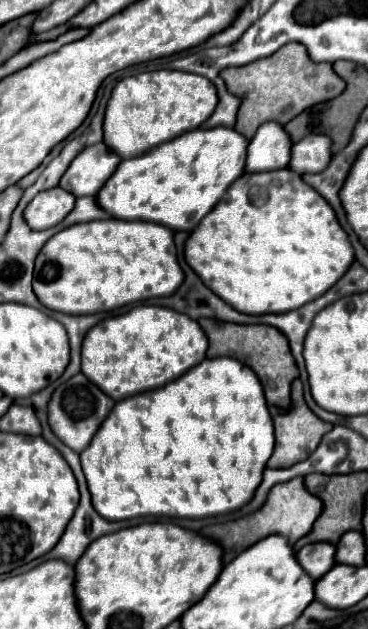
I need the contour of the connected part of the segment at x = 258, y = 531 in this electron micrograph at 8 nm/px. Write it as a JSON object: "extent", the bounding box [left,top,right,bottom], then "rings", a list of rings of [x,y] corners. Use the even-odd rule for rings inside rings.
{"extent":[201,476,323,564],"rings":[[[299,476],[299,478],[293,478],[291,482],[275,484],[267,496],[267,502],[257,512],[241,516],[235,522],[205,526],[205,528],[201,528],[201,534],[223,546],[223,560],[225,560],[225,564],[229,564],[239,552],[243,552],[245,548],[253,546],[255,542],[259,542],[261,538],[269,536],[269,534],[283,534],[289,538],[291,544],[297,542],[301,536],[305,536],[311,530],[311,526],[317,520],[317,516],[321,514],[321,510],[323,510],[323,502],[305,488],[303,476]]]}

